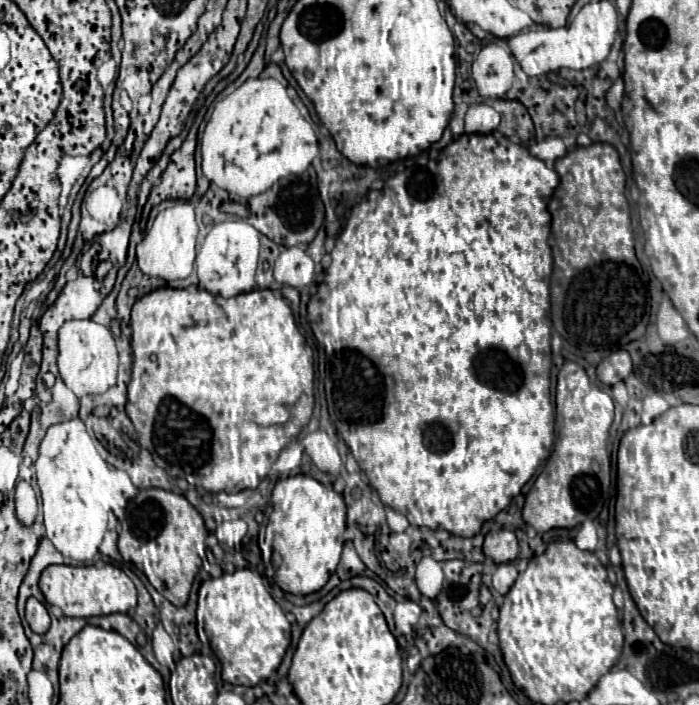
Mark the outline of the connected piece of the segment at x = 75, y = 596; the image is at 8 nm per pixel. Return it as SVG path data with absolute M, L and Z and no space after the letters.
M112 563L72 567L72 565L50 565L42 571L40 589L46 601L60 607L68 617L94 617L110 613L132 613L136 607L136 587L132 579Z

